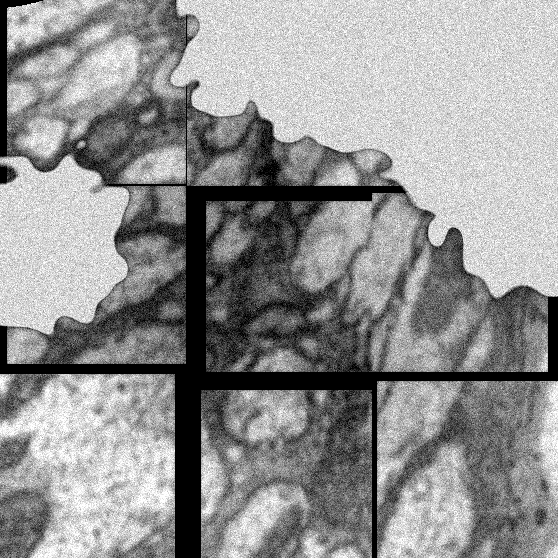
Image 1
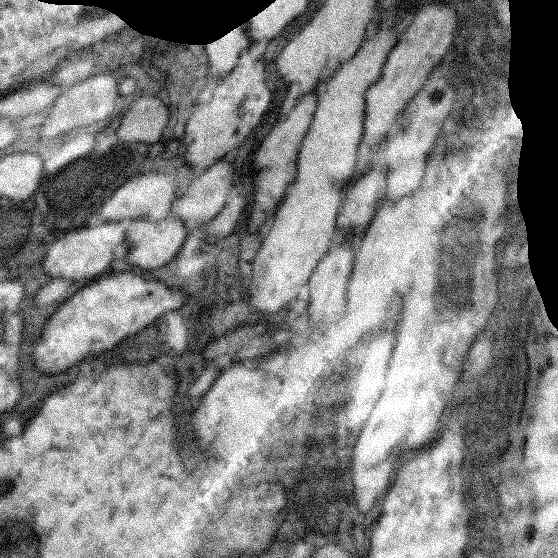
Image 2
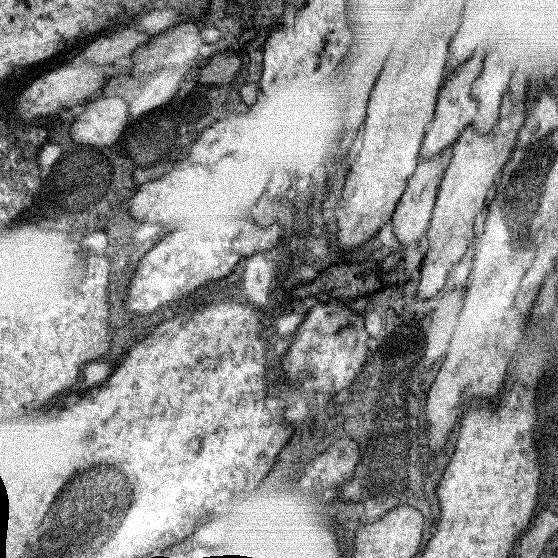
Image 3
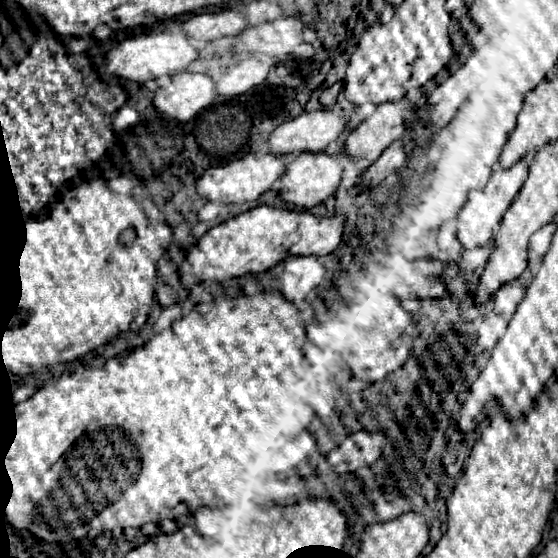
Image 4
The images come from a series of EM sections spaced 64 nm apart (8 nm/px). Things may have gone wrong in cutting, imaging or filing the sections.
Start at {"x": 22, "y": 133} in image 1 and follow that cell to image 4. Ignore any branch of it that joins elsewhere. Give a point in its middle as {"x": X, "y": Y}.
{"x": 189, "y": 93}

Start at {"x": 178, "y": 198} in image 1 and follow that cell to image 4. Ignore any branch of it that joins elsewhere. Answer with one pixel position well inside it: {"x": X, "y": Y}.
{"x": 309, "y": 180}

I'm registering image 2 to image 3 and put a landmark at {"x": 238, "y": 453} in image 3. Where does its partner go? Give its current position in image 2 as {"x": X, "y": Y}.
{"x": 156, "y": 508}

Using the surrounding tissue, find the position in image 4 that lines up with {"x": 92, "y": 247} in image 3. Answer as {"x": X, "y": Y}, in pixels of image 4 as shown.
{"x": 145, "y": 218}

